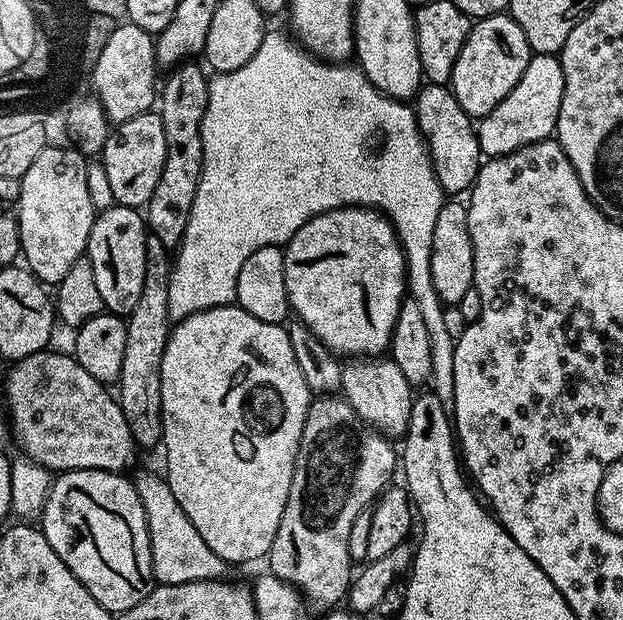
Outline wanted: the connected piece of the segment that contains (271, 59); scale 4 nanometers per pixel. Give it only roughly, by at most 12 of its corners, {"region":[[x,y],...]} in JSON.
{"region":[[264,31],[208,79],[172,321],[323,212],[395,227],[454,409],[415,109]]}

